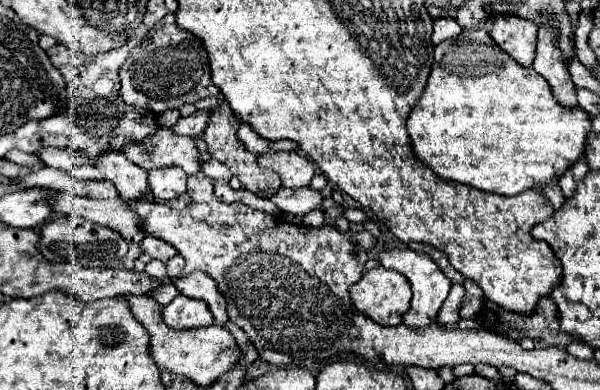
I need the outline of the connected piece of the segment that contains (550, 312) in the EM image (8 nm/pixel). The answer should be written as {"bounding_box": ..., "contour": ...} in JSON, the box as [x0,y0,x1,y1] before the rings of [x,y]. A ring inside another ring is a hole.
{"bounding_box":[480,297,572,349],"contour":[[[540,297],[536,313],[530,315],[512,313],[496,303],[484,301],[480,311],[480,323],[486,331],[498,333],[502,337],[510,337],[514,341],[530,337],[530,339],[540,339],[546,345],[556,345],[564,349],[572,339],[558,329],[556,315],[558,311],[550,297]]]}

